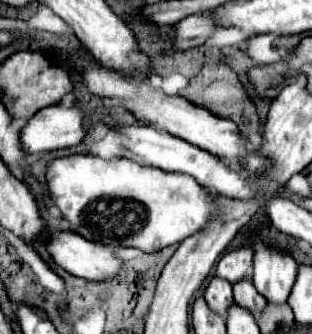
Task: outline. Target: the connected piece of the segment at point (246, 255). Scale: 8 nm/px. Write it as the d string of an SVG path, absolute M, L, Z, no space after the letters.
M242 244L236 250L230 250L220 258L216 266L216 274L234 284L252 274L252 256L254 252L248 244Z

